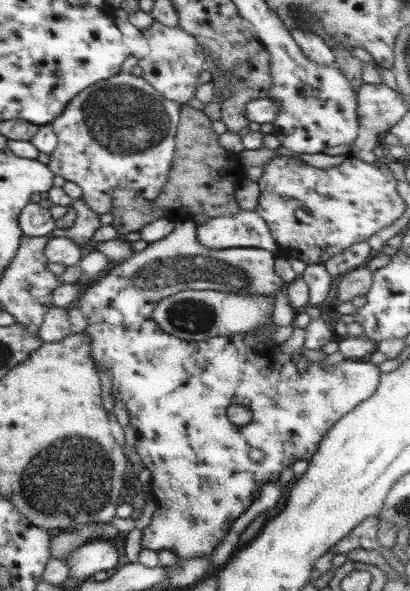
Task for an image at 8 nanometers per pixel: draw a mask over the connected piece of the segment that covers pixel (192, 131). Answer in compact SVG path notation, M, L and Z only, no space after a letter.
M187 103L181 105L174 137L175 148L169 164L168 180L153 200L145 200L129 188L113 188L109 192L109 212L112 214L110 225L117 233L125 235L127 232L137 232L145 224L157 219L173 220L177 216L177 220L183 220L183 214L187 214L188 219L196 214L206 214L213 219L233 215L240 210L233 194L236 186L245 179L244 168L238 161L237 153L231 153L218 144L218 134L211 130L209 117Z

